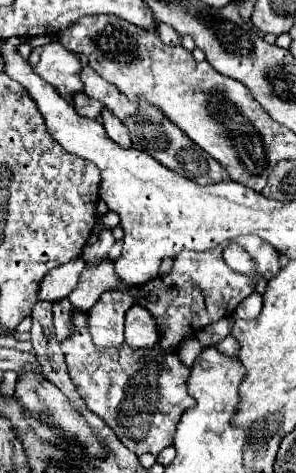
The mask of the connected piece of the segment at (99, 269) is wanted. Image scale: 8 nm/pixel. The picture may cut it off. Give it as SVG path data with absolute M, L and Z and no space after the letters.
M102 260L96 266L86 266L80 274L76 290L68 296L72 306L80 312L88 312L94 302L100 298L102 292L108 290L130 290L134 286L128 285L116 274L111 260Z

